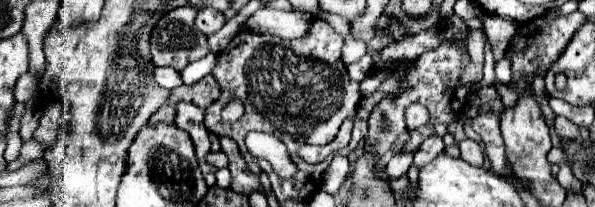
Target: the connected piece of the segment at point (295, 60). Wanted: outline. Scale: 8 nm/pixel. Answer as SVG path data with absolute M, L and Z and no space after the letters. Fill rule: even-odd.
M314 18L310 32L300 40L282 40L282 38L276 38L276 36L266 36L266 34L256 34L256 32L238 32L232 38L232 42L218 54L216 66L212 70L214 78L222 86L222 96L206 110L204 124L206 124L208 132L212 132L216 136L230 136L236 142L244 142L244 136L250 130L266 132L266 134L280 138L286 144L292 160L298 164L298 174L294 176L296 178L294 182L298 182L298 186L302 188L304 182L310 180L314 166L306 164L298 156L298 148L304 146L304 144L326 144L326 142L330 142L336 136L342 120L346 116L350 116L352 108L356 108L356 104L358 104L358 82L354 82L348 76L348 70L346 70L346 66L340 58L342 44L344 44L342 36L336 34L328 26L328 22L318 20L318 18ZM230 98L242 100L242 104L246 108L244 118L238 120L236 124L222 122L222 118L220 118L220 112Z

